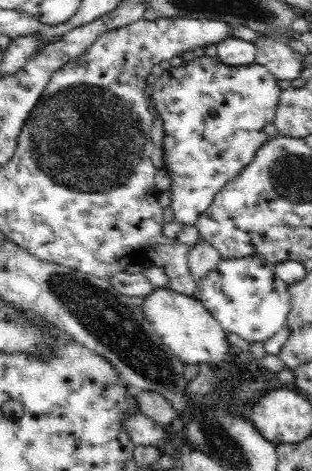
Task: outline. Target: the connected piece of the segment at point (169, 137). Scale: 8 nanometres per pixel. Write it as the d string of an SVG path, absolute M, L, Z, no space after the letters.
M205 54L200 58L194 58L194 60L184 61L180 66L171 66L169 69L164 70L163 74L157 78L157 81L153 86L152 103L157 108L157 114L163 125L163 136L161 138L161 158L163 160L162 168L167 171L169 178L171 179L171 187L169 188L169 198L171 203L169 209L172 214L172 218L179 224L193 226L199 216L203 214L209 208L211 202L215 196L227 185L230 184L234 178L251 162L251 159L255 156L258 148L263 144L263 141L268 137L263 132L263 127L266 124L274 123L276 118L276 109L279 105L279 98L282 89L279 87L278 79L269 72L267 67L260 66L259 64L251 64L248 66L228 66L224 64L219 56L212 58Z

